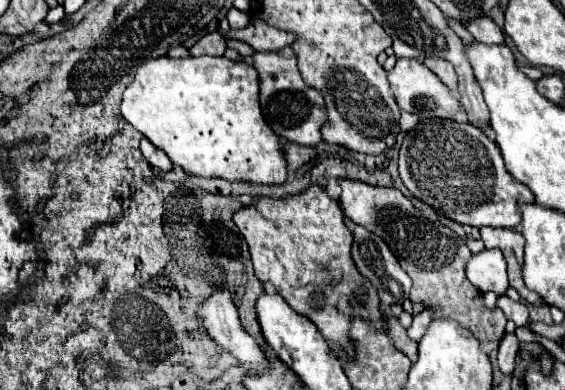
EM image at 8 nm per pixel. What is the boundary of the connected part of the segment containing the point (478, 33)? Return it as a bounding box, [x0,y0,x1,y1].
[469,17,505,45]

